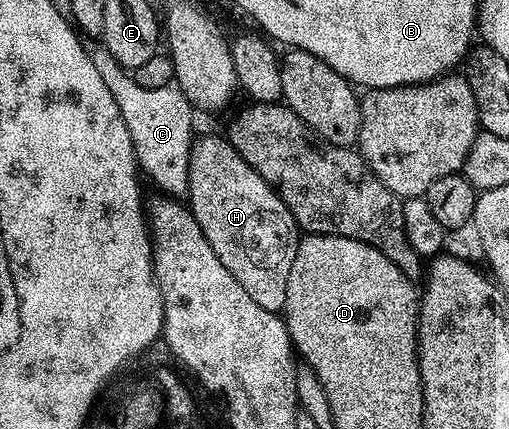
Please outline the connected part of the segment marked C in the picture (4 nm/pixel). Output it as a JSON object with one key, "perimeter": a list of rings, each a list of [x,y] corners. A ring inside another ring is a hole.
{"perimeter":[[[104,44],[88,47],[88,56],[95,72],[107,84],[123,120],[129,125],[129,135],[133,137],[133,148],[140,159],[139,166],[162,186],[169,196],[185,196],[189,192],[189,148],[193,130],[194,107],[189,105],[181,87],[172,84],[148,91],[133,82],[132,77],[117,63],[115,56]],[[141,158],[145,158],[141,162]],[[145,169],[145,170],[144,170]]]}

